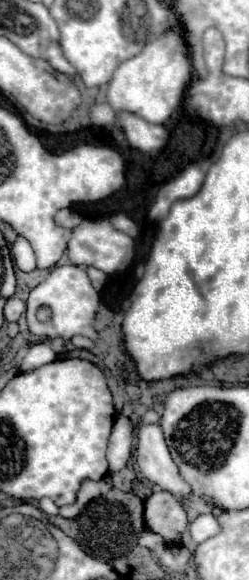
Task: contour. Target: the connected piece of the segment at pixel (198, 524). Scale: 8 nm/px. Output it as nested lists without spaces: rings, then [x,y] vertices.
[[[199,515],[199,517],[191,523],[189,531],[191,531],[193,541],[195,541],[195,543],[201,543],[201,541],[217,535],[217,533],[221,531],[221,525],[219,525],[219,521],[217,521],[215,515]]]

